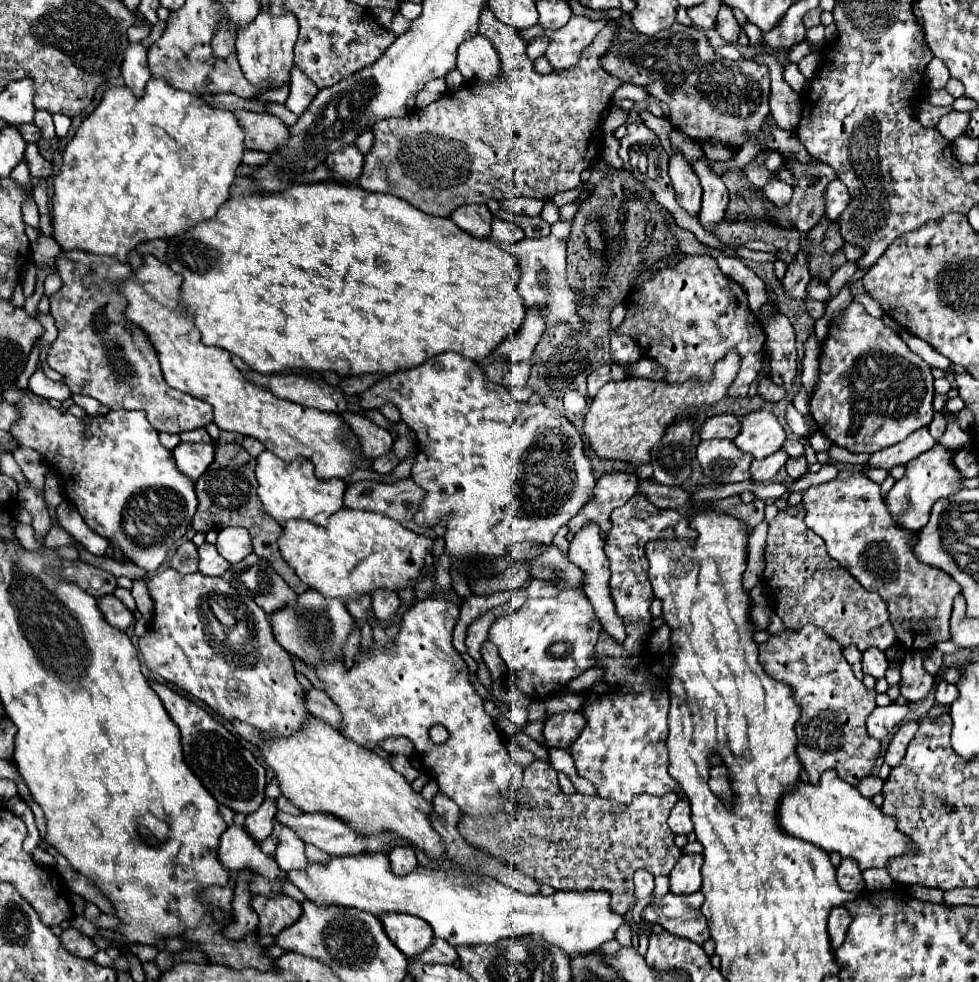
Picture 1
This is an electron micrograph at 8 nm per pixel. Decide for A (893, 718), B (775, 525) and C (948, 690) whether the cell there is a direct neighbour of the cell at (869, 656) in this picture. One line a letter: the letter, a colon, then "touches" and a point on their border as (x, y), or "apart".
A: apart
B: touches (874, 647)
C: apart

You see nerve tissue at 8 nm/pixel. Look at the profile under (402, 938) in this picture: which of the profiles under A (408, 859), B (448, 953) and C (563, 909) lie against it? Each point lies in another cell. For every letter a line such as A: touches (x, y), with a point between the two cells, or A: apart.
A: apart
B: touches (424, 951)
C: touches (414, 916)

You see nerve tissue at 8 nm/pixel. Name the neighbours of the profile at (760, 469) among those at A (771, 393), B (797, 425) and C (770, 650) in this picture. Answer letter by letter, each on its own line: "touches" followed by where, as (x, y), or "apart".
A: apart
B: apart
C: apart

